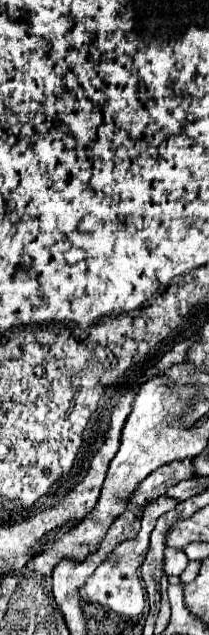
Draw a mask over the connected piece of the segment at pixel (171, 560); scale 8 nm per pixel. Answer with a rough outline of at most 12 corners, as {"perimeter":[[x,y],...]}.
{"perimeter":[[165,550],[163,570],[169,576],[179,576],[187,566],[183,550]]}

